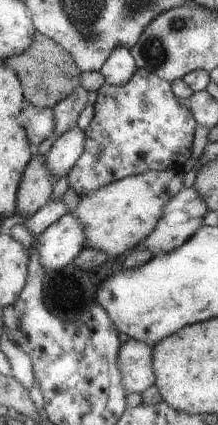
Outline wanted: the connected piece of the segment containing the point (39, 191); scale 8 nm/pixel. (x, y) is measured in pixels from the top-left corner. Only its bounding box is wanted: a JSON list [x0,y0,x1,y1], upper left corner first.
[16,155,54,216]

